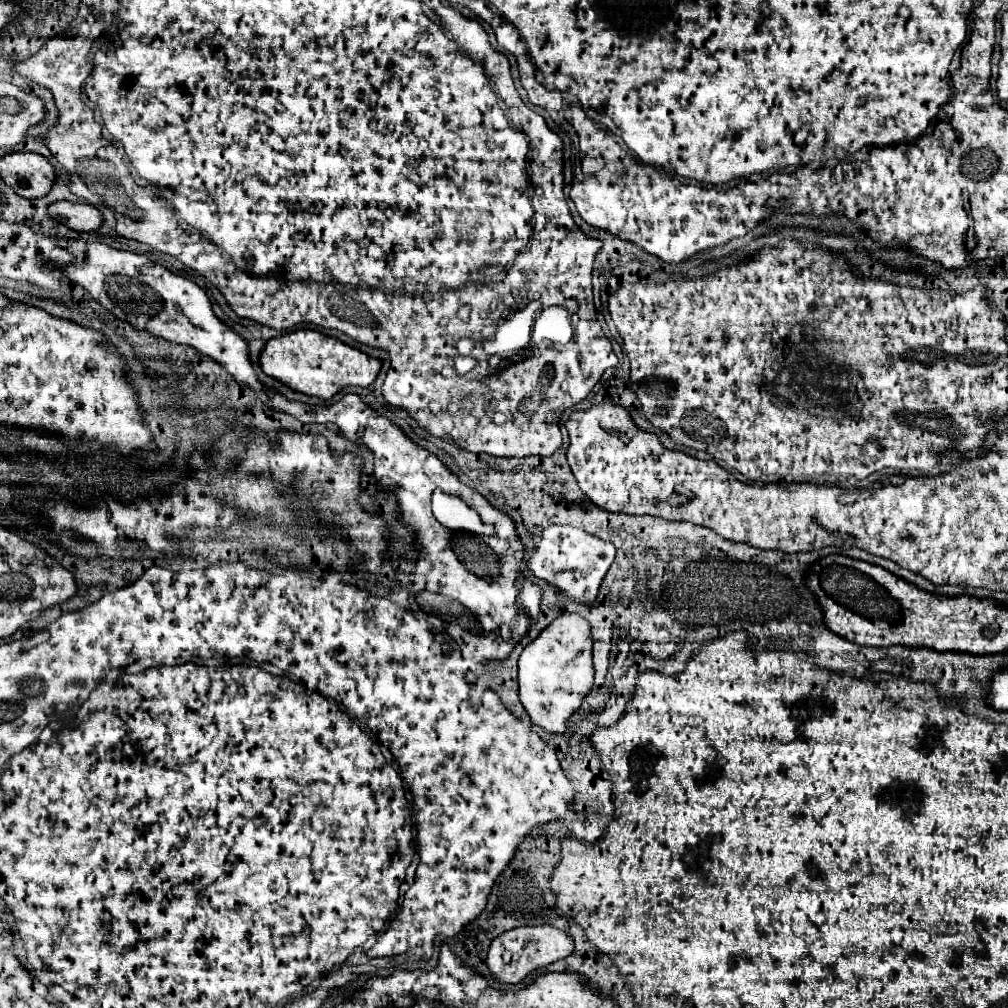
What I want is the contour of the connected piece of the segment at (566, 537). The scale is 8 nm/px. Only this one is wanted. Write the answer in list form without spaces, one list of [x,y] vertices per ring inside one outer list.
[[[556,524],[556,526],[548,526],[542,530],[542,534],[536,542],[536,550],[528,558],[526,566],[536,578],[552,584],[558,592],[566,594],[568,598],[574,598],[574,600],[586,604],[588,608],[592,608],[592,604],[598,596],[600,582],[602,582],[604,574],[608,572],[614,556],[616,556],[616,548],[612,544],[608,544],[596,536],[590,536],[580,528]]]

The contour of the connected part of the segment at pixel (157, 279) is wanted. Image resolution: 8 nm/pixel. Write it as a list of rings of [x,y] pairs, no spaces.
[[[86,244],[86,258],[74,268],[74,280],[100,306],[118,320],[128,320],[136,330],[144,330],[156,338],[186,344],[216,362],[248,362],[248,344],[222,324],[210,306],[204,290],[188,278],[176,276],[160,264],[148,264],[144,256],[114,250],[108,244]]]

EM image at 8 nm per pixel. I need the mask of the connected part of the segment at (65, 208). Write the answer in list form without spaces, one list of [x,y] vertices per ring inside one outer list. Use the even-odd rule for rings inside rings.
[[[52,202],[48,206],[50,218],[56,222],[76,230],[76,232],[94,232],[102,224],[102,214],[96,210],[92,204],[82,204],[82,202]]]

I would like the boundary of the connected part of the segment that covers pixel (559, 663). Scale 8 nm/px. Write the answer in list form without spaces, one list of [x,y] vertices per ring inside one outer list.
[[[572,614],[560,616],[546,630],[540,632],[520,654],[520,700],[530,714],[532,722],[542,726],[546,732],[564,732],[570,716],[580,708],[582,698],[590,692],[594,680],[592,668],[592,636],[590,624]]]

